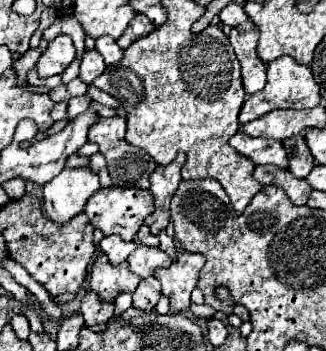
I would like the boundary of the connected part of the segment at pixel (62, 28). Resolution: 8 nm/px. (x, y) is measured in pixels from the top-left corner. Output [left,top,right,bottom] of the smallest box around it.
[43,18,84,56]

